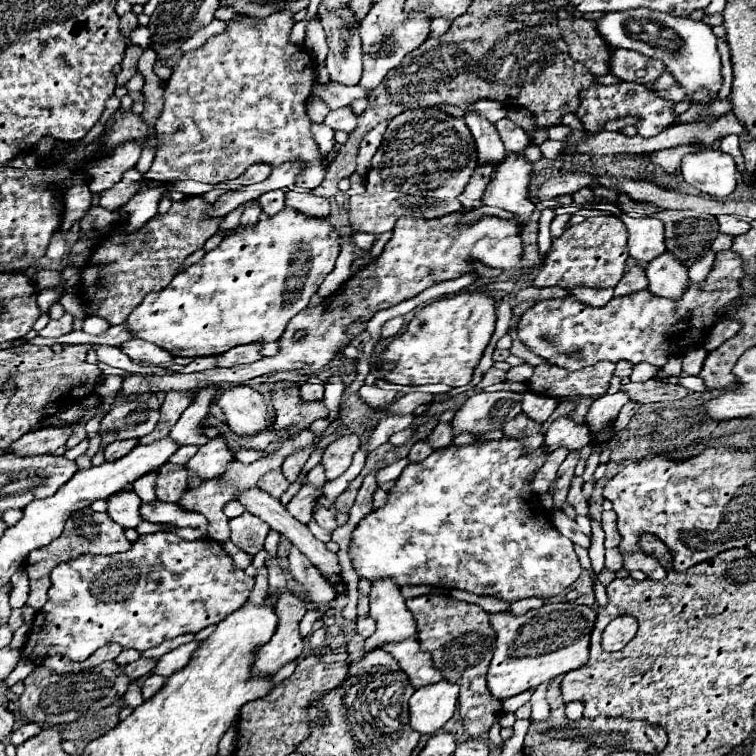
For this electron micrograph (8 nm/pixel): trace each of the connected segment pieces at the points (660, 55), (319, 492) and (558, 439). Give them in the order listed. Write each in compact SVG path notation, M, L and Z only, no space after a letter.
M633 9L605 13L595 23L595 27L611 49L631 49L639 51L645 57L661 59L667 71L689 93L695 93L695 89L705 87L711 91L711 95L717 95L721 87L721 57L717 51L717 37L713 35L711 27L703 21L681 19L653 9Z
M305 485L301 487L301 491L293 497L293 501L287 505L287 511L301 523L309 523L313 517L313 509L319 503L319 499L323 497L323 487L313 487L313 485Z
M557 417L545 431L545 447L549 451L555 451L559 447L565 447L569 451L579 451L589 441L591 441L589 427L575 423L569 417Z

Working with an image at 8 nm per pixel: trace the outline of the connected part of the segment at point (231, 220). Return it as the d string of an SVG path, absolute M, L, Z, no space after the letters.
M237 207L237 211L233 211L233 215L227 215L227 217L221 221L221 225L219 225L219 233L227 233L227 231L239 227L241 213L243 213L243 207Z

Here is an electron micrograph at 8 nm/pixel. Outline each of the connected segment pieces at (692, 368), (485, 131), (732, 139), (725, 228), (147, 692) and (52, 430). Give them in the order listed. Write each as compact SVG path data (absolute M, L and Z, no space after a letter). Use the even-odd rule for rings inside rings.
M697 347L697 349L689 351L687 355L683 355L683 373L685 375L697 375L703 367L705 357L707 357L707 351L703 347Z
M469 105L465 109L465 123L467 123L467 127L471 129L471 133L475 137L477 153L479 153L479 163L493 163L495 165L497 161L501 161L501 157L507 155L495 125L489 123L479 113L475 113L473 105Z
M735 135L725 137L725 139L721 141L721 149L723 149L725 153L729 153L729 155L735 159L739 171L743 173L743 169L745 169L745 161L743 161L743 155L741 155L741 149L739 149L739 137L735 137Z
M719 215L717 219L719 219L719 231L729 233L733 237L747 233L749 227L751 227L747 221L743 221L743 219L735 217L735 215Z
M149 675L149 677L143 681L143 687L141 687L143 699L153 697L153 695L159 691L159 687L161 687L163 683L165 683L165 677L161 677L161 675Z
M43 427L39 431L25 433L17 443L13 443L13 455L43 455L51 453L57 447L63 447L71 437L73 429L69 427Z

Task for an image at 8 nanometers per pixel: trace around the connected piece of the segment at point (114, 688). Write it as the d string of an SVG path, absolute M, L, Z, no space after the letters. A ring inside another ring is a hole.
M107 661L91 671L69 673L69 675L59 675L47 667L35 667L23 683L25 683L25 693L19 697L19 711L27 715L29 721L35 723L65 725L89 711L99 711L121 699L131 679L115 661Z

